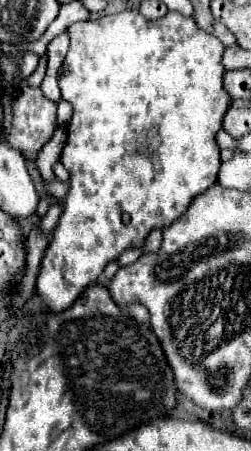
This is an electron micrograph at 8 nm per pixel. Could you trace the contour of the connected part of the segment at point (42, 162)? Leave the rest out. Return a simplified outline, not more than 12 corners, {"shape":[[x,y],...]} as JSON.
{"shape":[[57,128],[36,164],[43,178],[54,180],[52,166],[60,159],[67,132]]}

